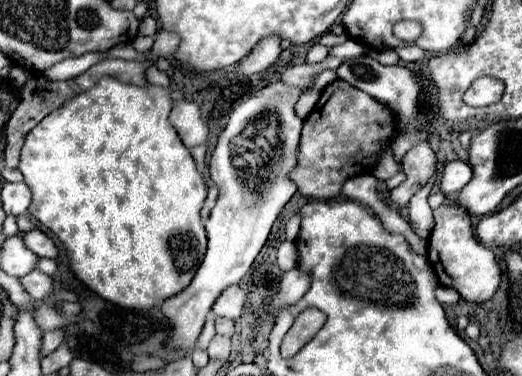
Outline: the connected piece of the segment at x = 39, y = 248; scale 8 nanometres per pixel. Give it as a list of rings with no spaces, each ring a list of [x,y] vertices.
[[[31,230],[31,232],[25,232],[23,236],[27,248],[31,248],[37,256],[41,258],[57,258],[59,256],[59,250],[57,246],[53,244],[53,240],[49,236],[45,236],[41,230]]]

